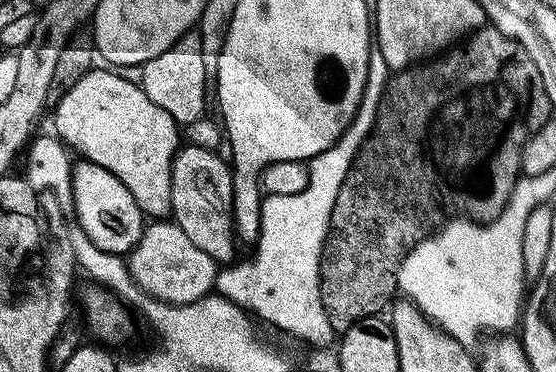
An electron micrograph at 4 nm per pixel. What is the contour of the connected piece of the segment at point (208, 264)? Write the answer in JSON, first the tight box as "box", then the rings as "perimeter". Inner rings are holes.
{"box":[128,218,219,304],"perimeter":[[[154,218],[143,227],[142,236],[128,254],[134,279],[150,295],[165,304],[191,304],[215,291],[219,265],[188,239],[188,234],[170,218]]]}

